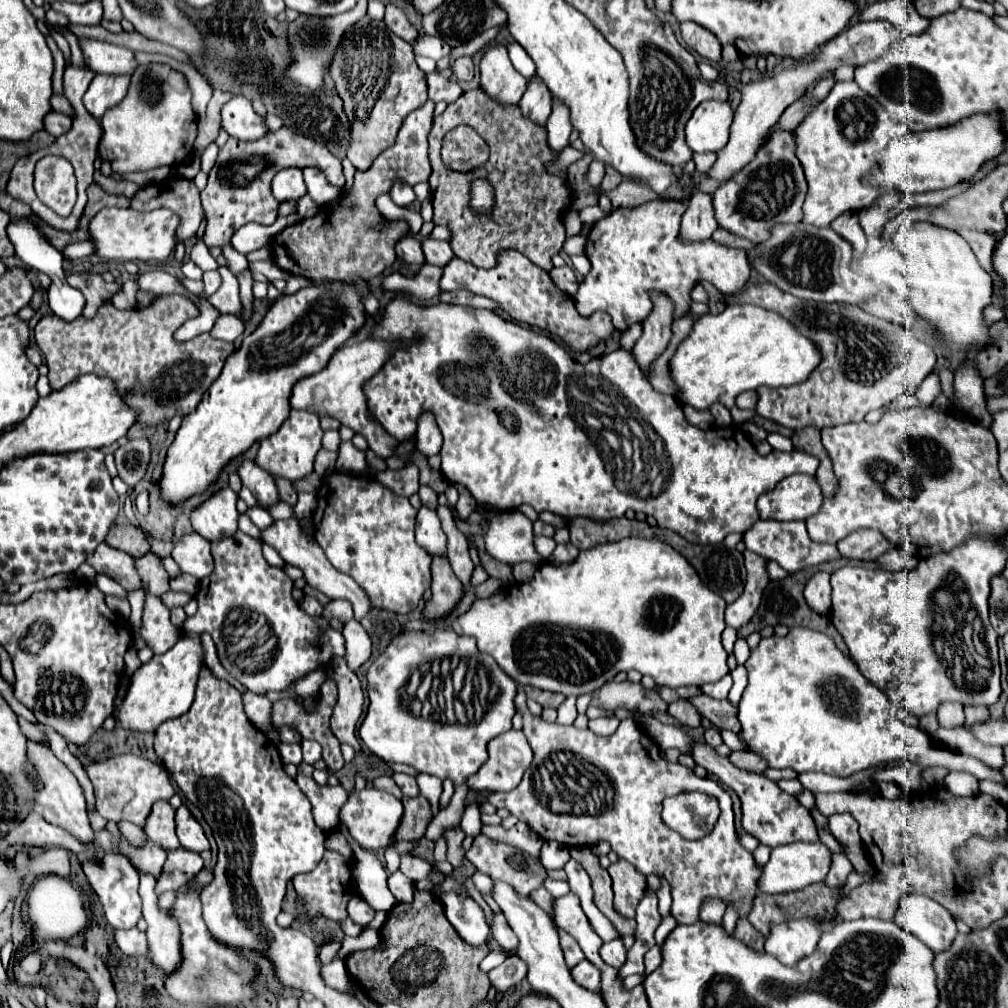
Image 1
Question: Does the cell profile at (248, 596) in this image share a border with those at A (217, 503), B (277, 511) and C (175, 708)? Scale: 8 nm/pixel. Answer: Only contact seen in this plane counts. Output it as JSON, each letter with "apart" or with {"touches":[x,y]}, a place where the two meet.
{"A":{"touches":[225,537]},"B":"apart","C":{"touches":[191,633]}}

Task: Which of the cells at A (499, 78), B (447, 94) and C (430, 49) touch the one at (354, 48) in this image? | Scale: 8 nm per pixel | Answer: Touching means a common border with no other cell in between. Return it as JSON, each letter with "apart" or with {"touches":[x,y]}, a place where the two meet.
{"A":"apart","B":{"touches":[427,86]},"C":{"touches":[413,50]}}

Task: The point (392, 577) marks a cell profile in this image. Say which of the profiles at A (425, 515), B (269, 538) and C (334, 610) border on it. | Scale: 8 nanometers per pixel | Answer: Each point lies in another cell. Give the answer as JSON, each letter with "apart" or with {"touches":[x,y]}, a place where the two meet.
{"A":{"touches":[416,540]},"B":{"touches":[341,571]},"C":"apart"}

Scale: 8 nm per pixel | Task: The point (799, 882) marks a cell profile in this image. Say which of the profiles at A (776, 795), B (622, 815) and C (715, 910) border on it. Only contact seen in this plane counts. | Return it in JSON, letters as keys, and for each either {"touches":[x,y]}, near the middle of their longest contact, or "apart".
{"A":{"touches":[796,841]},"B":{"touches":[759,877]},"C":"apart"}

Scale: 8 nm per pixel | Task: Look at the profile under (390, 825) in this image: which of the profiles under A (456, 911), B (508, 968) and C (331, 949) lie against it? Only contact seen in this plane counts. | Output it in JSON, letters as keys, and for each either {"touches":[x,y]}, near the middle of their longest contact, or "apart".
{"A":"apart","B":"apart","C":"apart"}

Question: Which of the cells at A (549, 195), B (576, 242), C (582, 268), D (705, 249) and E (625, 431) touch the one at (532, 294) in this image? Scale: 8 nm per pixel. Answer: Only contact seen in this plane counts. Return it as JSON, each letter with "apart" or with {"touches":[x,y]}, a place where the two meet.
{"A":{"touches":[496,256]},"B":"apart","C":"apart","D":{"touches":[593,313]},"E":{"touches":[523,325]}}

